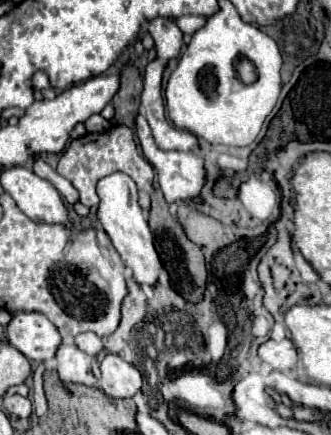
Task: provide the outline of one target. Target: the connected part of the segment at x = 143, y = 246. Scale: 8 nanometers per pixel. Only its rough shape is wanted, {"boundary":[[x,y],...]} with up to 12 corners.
{"boundary":[[135,181],[97,183],[97,219],[137,283],[155,285],[161,261]]}

